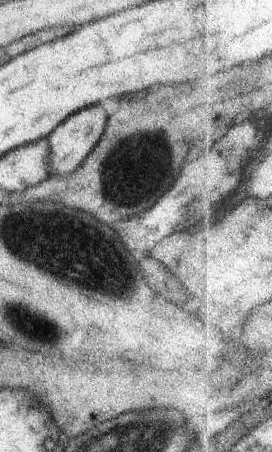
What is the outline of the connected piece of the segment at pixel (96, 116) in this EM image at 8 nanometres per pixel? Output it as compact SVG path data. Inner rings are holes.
M93 105L66 118L47 137L50 142L50 176L72 173L95 148L107 128L107 113L101 105Z

